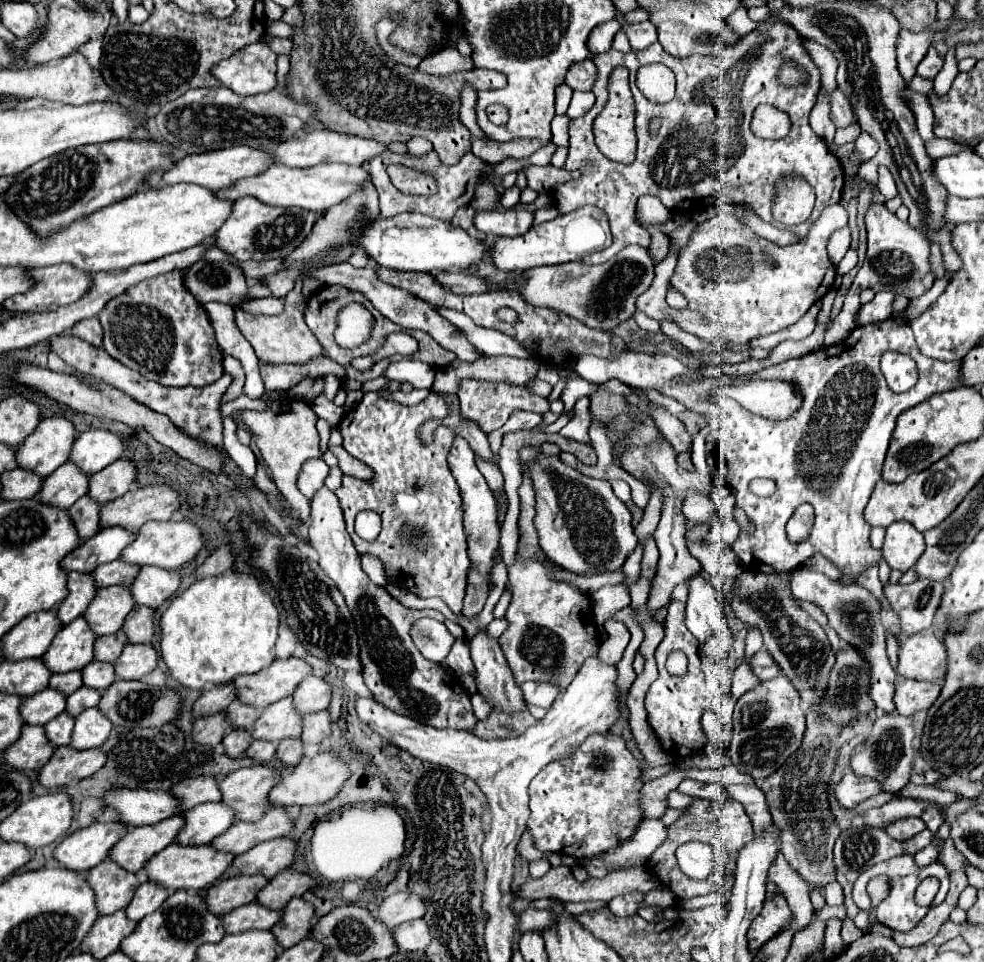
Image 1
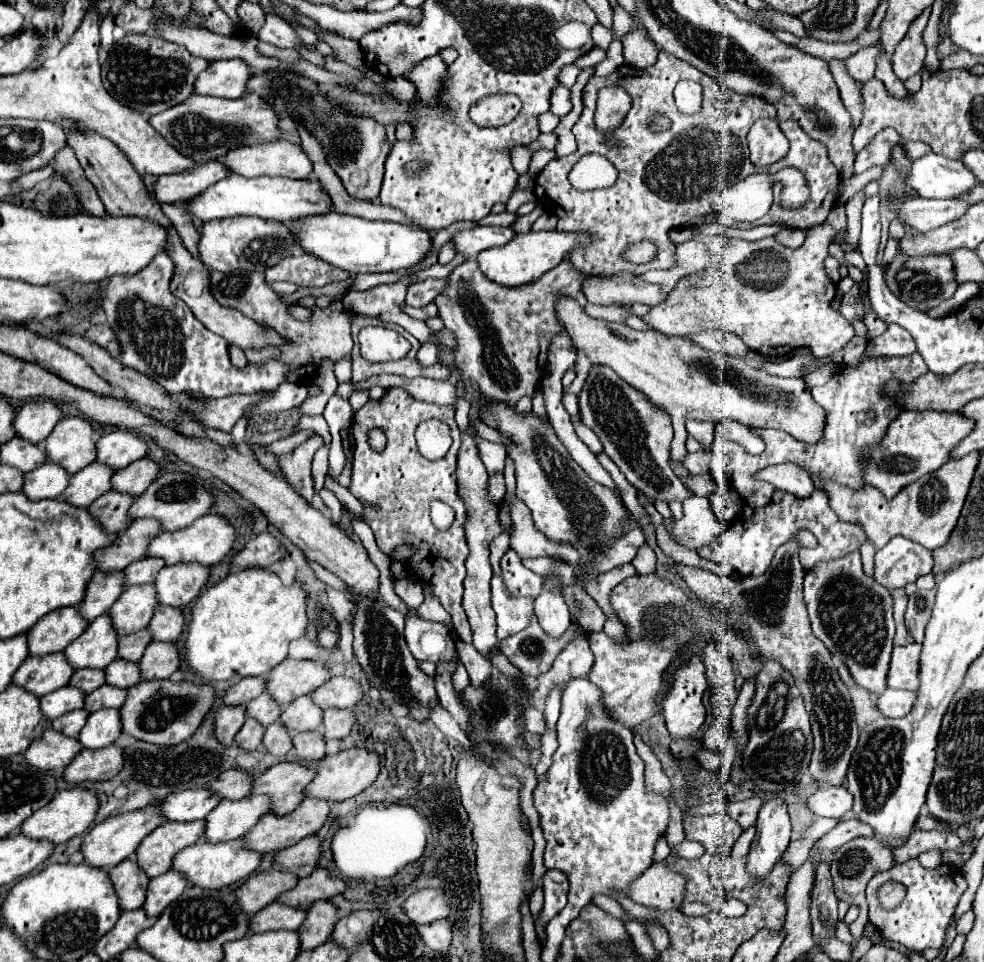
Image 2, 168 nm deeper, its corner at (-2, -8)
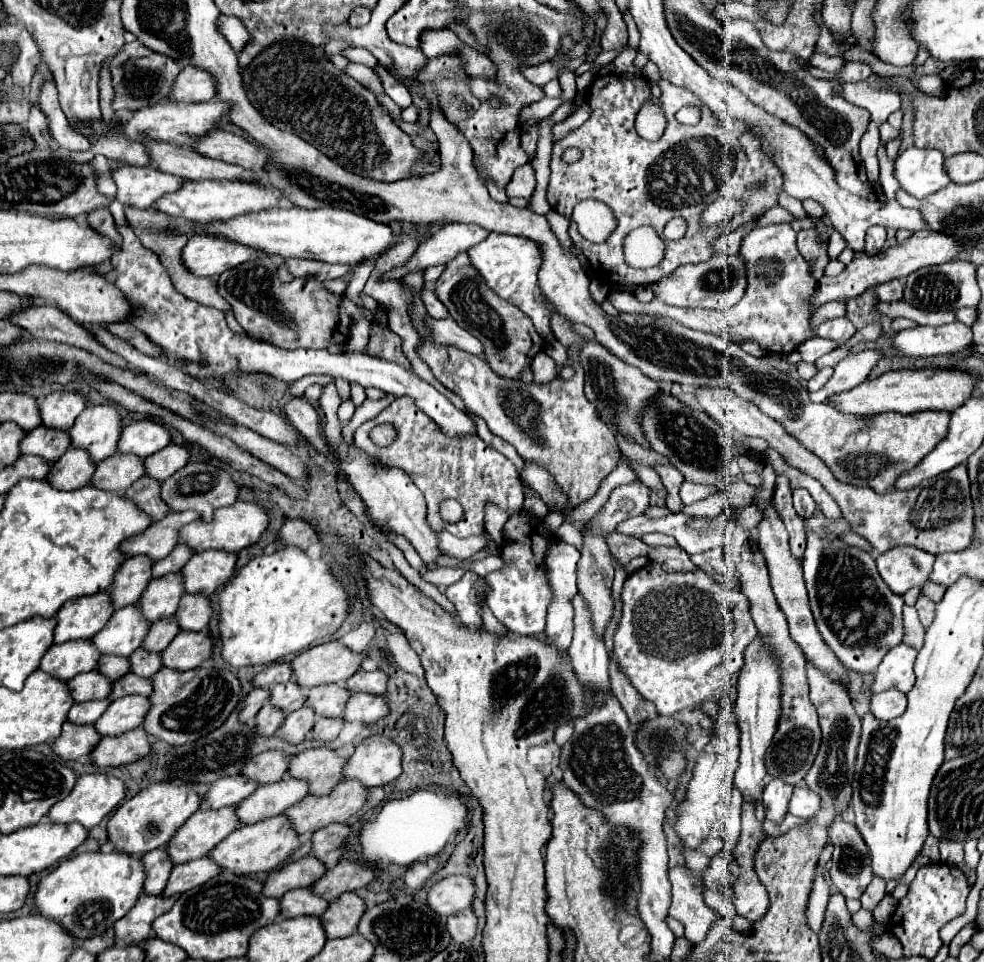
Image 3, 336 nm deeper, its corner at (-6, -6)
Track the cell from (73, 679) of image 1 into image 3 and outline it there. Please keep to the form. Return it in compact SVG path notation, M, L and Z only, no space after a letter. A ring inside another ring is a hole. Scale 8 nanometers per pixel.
M102 655L98 663L98 671L102 671L110 679L120 679L130 671L128 659L120 659L120 655Z

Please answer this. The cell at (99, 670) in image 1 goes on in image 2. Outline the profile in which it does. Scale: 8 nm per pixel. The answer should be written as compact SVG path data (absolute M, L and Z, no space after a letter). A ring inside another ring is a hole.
M112 661L112 665L108 665L108 669L104 669L104 679L106 679L106 685L112 685L112 687L120 687L120 689L128 689L132 685L138 683L140 679L140 669L136 669L138 665L136 663L130 663L130 661Z

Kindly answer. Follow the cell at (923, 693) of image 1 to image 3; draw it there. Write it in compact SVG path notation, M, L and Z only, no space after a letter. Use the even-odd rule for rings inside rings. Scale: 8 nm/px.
M888 689L888 691L872 695L870 713L876 715L876 719L880 721L896 719L898 715L904 713L904 709L906 709L906 695L902 691Z

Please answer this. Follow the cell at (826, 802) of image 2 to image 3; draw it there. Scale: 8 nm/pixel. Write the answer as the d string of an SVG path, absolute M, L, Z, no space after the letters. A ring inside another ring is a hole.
M806 785L794 787L794 795L790 799L788 813L802 817L802 819L808 819L814 813L818 813L818 809L820 809L820 797L812 789L808 789Z

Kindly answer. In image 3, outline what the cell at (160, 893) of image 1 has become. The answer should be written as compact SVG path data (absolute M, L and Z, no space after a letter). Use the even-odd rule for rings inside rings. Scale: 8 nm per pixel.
M206 857L174 865L168 885L164 889L164 895L178 895L178 893L190 891L192 887L198 887L200 883L206 883L208 879L216 877L220 871L222 869L216 867L216 863L210 863L210 859Z

